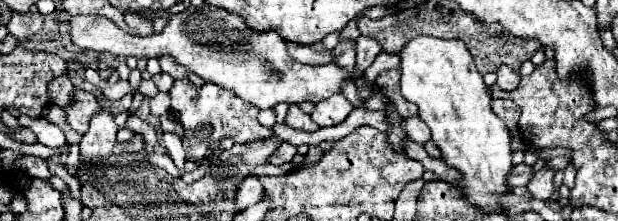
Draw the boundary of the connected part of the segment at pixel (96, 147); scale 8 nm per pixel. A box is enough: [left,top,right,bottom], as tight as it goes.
[80,108,118,160]

